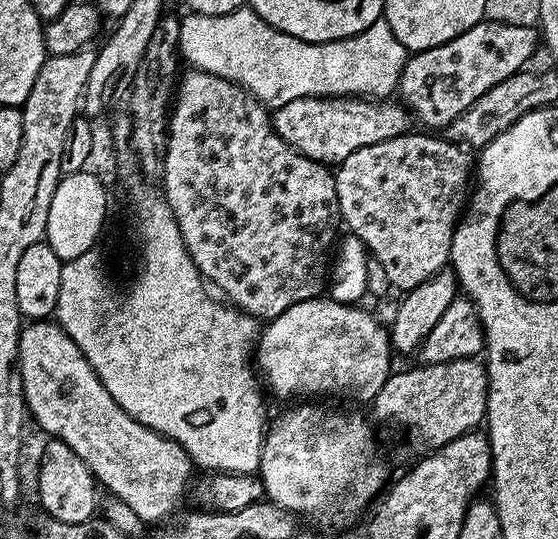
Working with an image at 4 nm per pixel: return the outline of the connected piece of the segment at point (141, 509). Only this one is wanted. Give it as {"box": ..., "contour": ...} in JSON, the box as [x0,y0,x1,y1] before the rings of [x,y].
{"box":[20,320,194,523],"contour":[[[32,320],[21,329],[20,375],[24,385],[24,402],[31,421],[36,421],[46,433],[52,434],[48,436],[74,448],[74,452],[82,456],[86,468],[90,468],[97,483],[103,489],[105,486],[113,499],[126,504],[144,523],[163,523],[168,518],[167,514],[179,504],[188,486],[188,477],[194,471],[193,459],[188,457],[187,452],[174,440],[131,418],[114,400],[114,396],[106,392],[102,380],[98,380],[78,344],[74,344],[71,336],[55,321]]]}

